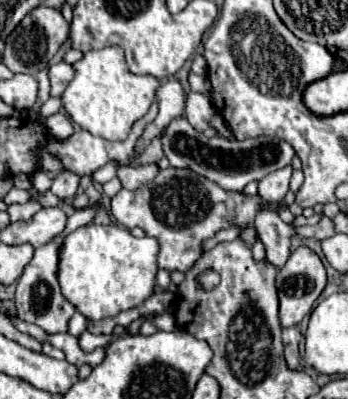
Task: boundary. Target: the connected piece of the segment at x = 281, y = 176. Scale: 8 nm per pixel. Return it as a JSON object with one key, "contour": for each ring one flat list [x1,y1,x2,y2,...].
{"contour":[[284,167,278,169,270,175,266,175,264,179,258,181,258,195,266,201,266,203,278,203,284,199,284,195,288,193,288,181,292,175,292,167]]}

